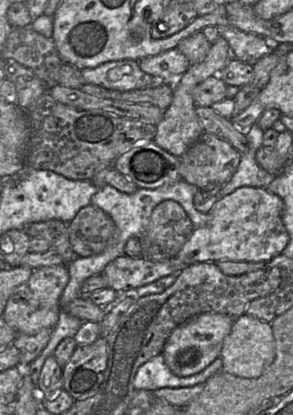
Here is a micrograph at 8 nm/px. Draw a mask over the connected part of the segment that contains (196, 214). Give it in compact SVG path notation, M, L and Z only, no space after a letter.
M181 179L171 185L148 190L147 197L157 205L165 200L180 203L192 220L194 228L204 226L210 221L210 214L199 212L195 206L195 196L199 190L195 185Z

